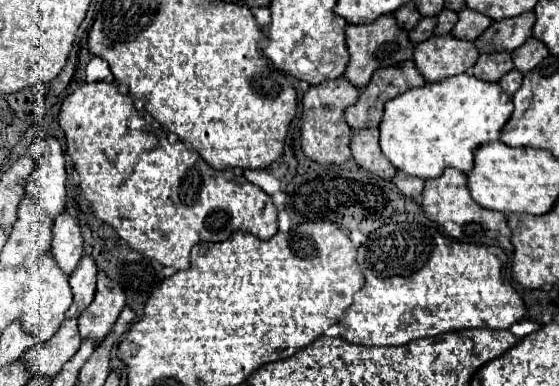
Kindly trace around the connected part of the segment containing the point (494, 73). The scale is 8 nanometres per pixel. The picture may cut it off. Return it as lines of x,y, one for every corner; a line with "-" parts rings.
490,54
490,56
478,58
478,62
472,68
472,74
484,82
498,82
512,68
514,66
512,66
510,54

